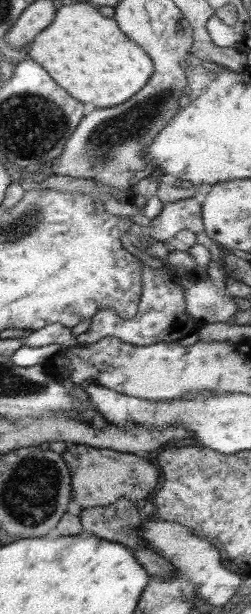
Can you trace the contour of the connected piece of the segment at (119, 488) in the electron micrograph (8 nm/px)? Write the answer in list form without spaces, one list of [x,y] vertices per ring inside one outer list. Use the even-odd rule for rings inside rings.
[[[68,443],[62,457],[68,466],[72,480],[73,500],[82,509],[85,507],[107,506],[120,498],[127,500],[148,499],[148,495],[159,486],[160,470],[143,457],[137,457],[133,453],[124,453],[111,448],[95,448],[86,444]]]

